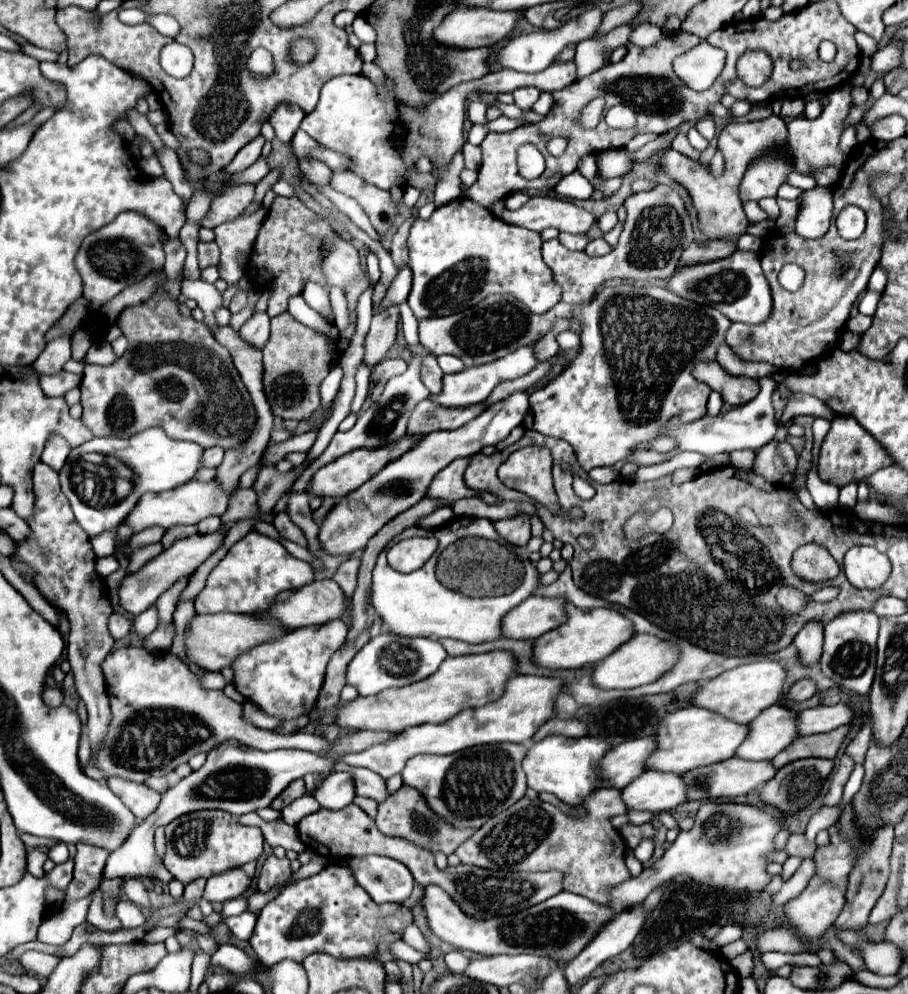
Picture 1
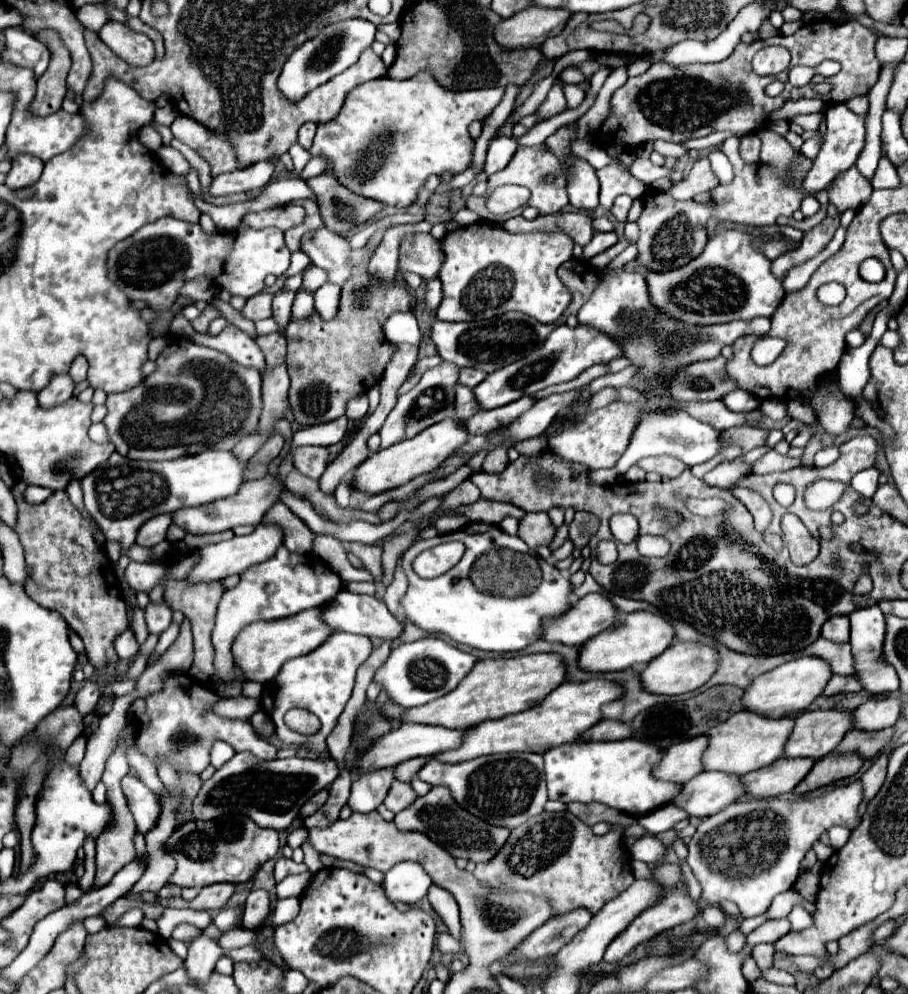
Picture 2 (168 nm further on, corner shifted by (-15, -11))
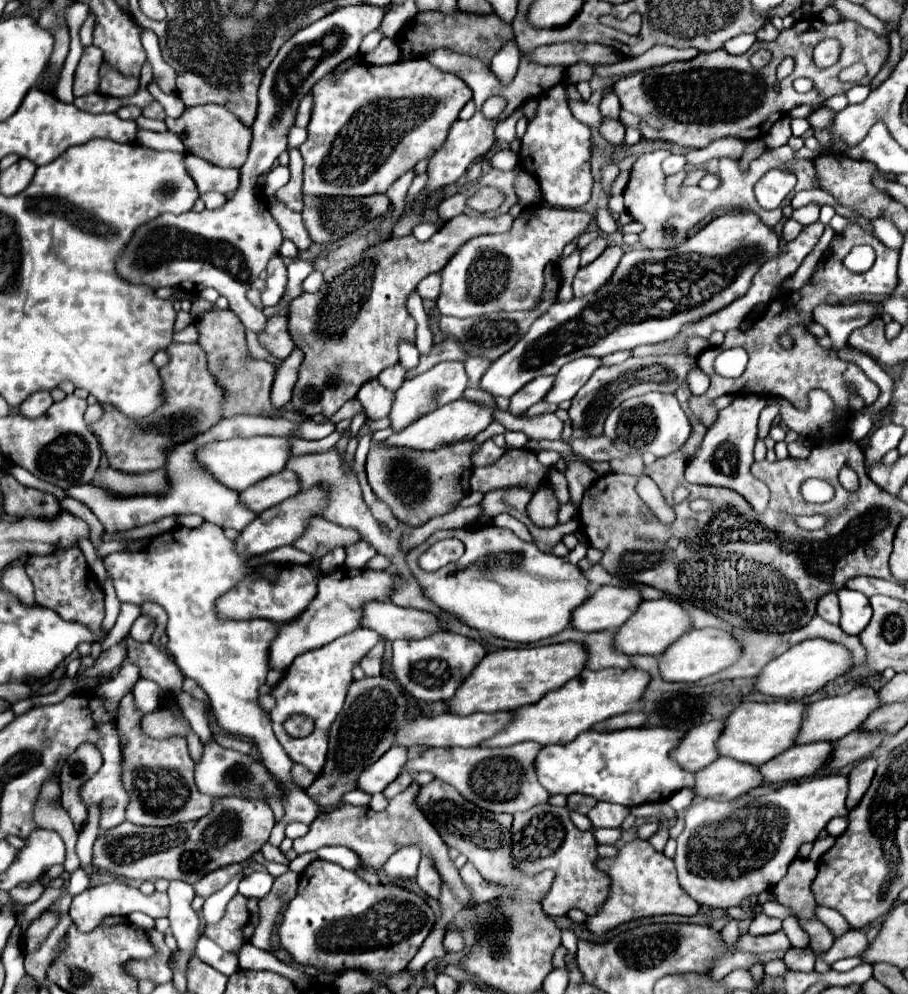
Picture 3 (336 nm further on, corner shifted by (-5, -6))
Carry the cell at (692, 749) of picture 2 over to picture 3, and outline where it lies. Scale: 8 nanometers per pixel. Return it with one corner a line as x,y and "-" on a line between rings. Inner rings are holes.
711,720
691,728
685,734
685,740
681,740
679,748
675,748
673,758
689,772
703,770
705,766
709,766
719,758
715,744
723,728
725,728
725,720

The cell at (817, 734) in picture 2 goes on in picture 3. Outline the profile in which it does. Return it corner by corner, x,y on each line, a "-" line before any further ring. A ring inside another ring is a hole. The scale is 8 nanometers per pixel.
859,684
855,686
849,694
843,696
835,696
835,698
823,698
819,702
809,704
809,712
805,716
805,724
797,736
797,744
807,744
807,742
821,742
821,740
829,740
835,742
843,736
847,736
853,730
859,730
861,724
867,720
867,716
871,712
875,712
877,708
881,708
881,700
879,700
879,692
873,690
871,686

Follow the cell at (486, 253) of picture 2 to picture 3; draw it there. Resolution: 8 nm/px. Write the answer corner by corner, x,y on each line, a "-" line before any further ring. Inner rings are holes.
531,204
523,208
523,212
515,218
513,228
507,234
495,234
495,236
479,236
477,240
469,240
469,244
463,244
459,252
449,260
449,264
441,270
441,294
437,298
437,308
445,316
455,318
471,318
491,312
511,312
511,310
529,310
537,306
537,300
541,300
543,292
543,270
549,262
555,262
563,248
573,242
581,232
587,230
587,224
591,222
591,216
583,210
563,210
553,208
547,204

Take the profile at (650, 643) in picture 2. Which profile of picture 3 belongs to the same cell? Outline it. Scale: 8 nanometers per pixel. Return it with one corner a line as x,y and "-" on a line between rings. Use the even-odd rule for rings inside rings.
659,598
659,600
645,600
637,610
637,616
623,624
617,630
617,648
625,654
663,654
675,640
679,640
691,628
689,612
673,598

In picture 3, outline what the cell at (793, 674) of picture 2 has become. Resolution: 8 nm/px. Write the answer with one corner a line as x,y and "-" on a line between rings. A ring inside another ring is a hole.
811,638
805,640
793,648
789,648
785,654
781,654
777,660
771,660
763,672
757,676
755,690
773,698
783,700
801,700
805,696
811,696
813,692
821,690
827,682
847,674
853,668
853,656
851,652
837,642
825,640
825,638

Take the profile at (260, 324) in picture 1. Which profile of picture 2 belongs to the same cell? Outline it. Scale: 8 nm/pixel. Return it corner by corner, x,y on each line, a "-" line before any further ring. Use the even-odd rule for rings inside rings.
277,291
273,297
273,317
279,325
279,333
285,333
287,323
291,321
293,299
295,299
295,291

